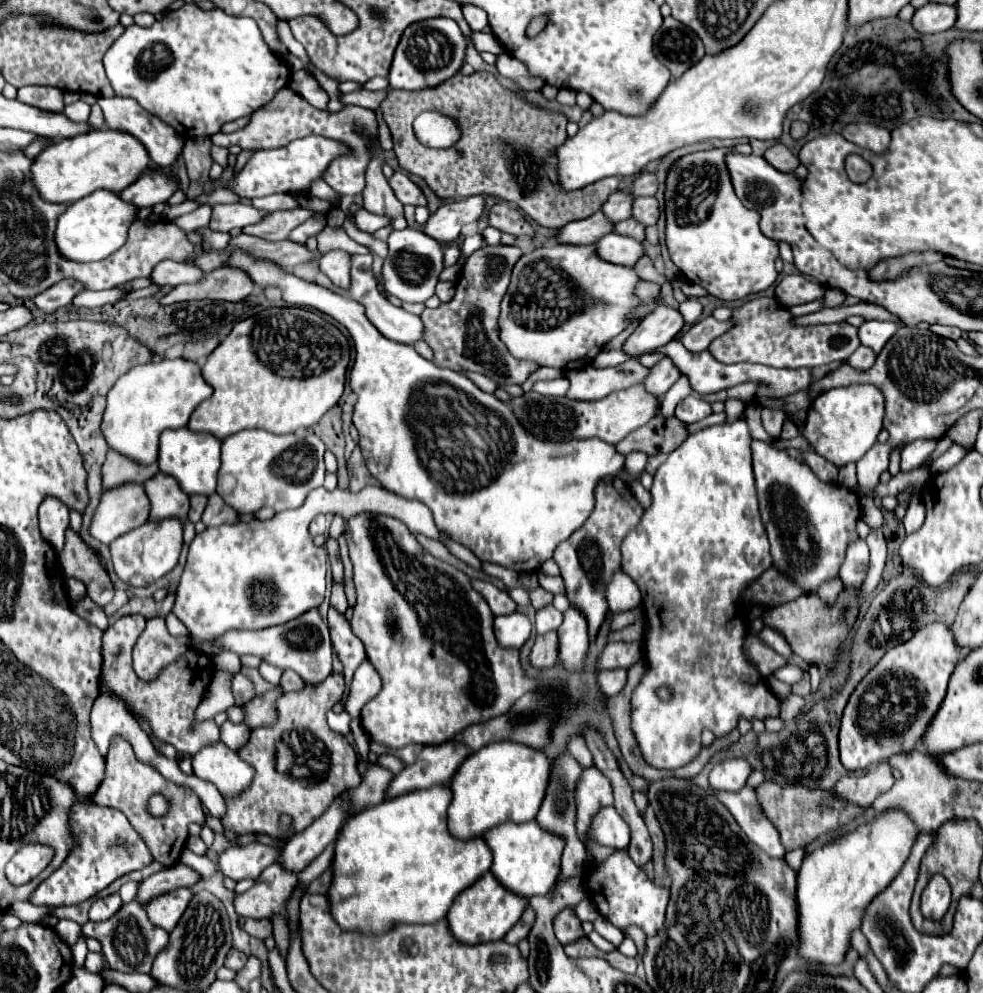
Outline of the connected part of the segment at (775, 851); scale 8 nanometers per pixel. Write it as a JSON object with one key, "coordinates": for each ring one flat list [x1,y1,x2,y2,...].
{"coordinates":[[743,787,741,793,717,793,717,797,731,811,739,827,755,845,759,845,771,857,785,855,785,847,781,845,779,831,771,825,761,805,757,803,757,795,753,787]]}

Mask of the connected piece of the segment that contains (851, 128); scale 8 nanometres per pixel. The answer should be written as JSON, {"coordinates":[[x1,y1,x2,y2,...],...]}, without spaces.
{"coordinates":[[851,123,851,125,845,125,841,129,841,135,863,147,863,149,871,149,873,153,883,153,887,147,889,147,889,141,891,141,891,135,887,129,879,127,879,125,867,125,867,123]]}

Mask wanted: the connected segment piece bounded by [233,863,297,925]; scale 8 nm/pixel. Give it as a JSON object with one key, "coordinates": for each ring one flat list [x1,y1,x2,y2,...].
{"coordinates":[[273,863,255,879,255,885,249,891,245,891,243,895,235,895,235,899,233,899,235,913,239,917,261,917,261,919,271,919,273,915,281,915,289,925,287,901,289,901,295,885,297,885,297,877,293,877,291,873,283,871,277,863]]}

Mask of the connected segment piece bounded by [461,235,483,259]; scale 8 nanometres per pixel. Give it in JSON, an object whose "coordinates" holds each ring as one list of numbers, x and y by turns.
{"coordinates":[[473,235,473,237,467,237,465,241,463,241,463,247,461,247,461,255,465,255,465,259,473,253,473,251,477,251,479,247,483,245,483,241,481,241,481,235]]}

